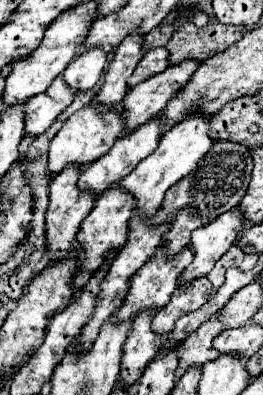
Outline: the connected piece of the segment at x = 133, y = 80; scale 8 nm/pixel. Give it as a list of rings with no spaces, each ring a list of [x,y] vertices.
[[[161,46],[161,48],[149,50],[149,52],[143,56],[143,60],[139,62],[139,66],[135,68],[135,72],[131,74],[131,78],[127,80],[129,88],[137,86],[141,80],[147,80],[147,78],[151,78],[151,76],[163,72],[167,66],[169,66],[169,54],[167,54],[167,48]]]

